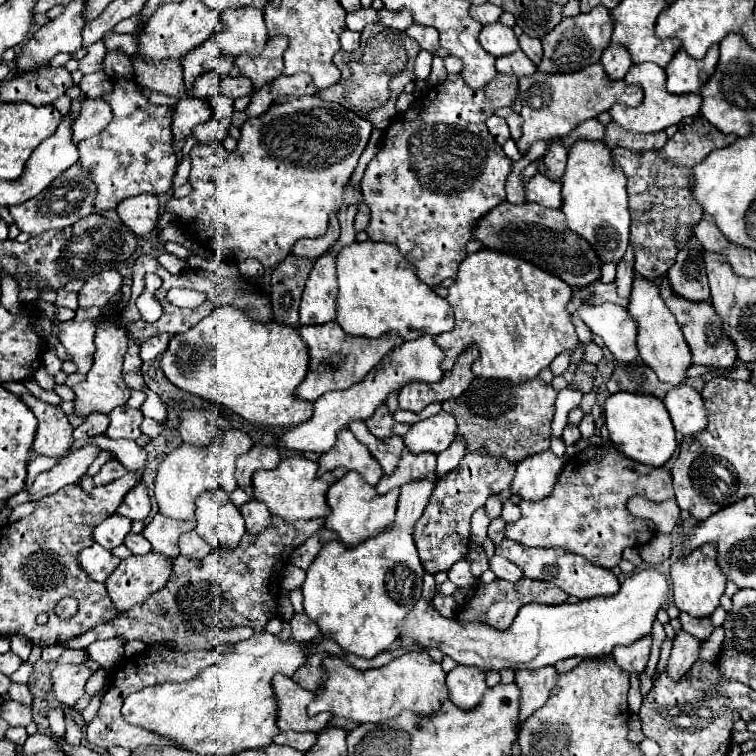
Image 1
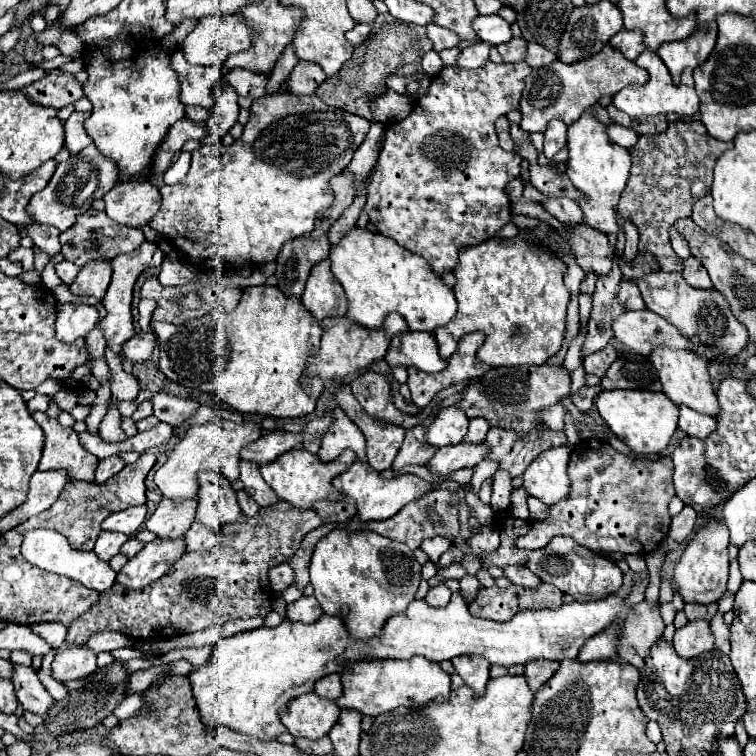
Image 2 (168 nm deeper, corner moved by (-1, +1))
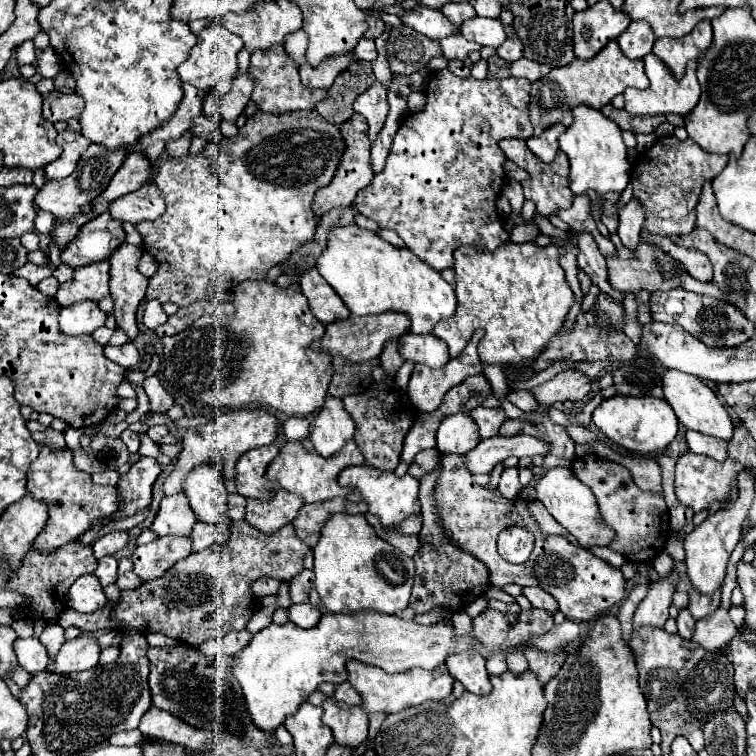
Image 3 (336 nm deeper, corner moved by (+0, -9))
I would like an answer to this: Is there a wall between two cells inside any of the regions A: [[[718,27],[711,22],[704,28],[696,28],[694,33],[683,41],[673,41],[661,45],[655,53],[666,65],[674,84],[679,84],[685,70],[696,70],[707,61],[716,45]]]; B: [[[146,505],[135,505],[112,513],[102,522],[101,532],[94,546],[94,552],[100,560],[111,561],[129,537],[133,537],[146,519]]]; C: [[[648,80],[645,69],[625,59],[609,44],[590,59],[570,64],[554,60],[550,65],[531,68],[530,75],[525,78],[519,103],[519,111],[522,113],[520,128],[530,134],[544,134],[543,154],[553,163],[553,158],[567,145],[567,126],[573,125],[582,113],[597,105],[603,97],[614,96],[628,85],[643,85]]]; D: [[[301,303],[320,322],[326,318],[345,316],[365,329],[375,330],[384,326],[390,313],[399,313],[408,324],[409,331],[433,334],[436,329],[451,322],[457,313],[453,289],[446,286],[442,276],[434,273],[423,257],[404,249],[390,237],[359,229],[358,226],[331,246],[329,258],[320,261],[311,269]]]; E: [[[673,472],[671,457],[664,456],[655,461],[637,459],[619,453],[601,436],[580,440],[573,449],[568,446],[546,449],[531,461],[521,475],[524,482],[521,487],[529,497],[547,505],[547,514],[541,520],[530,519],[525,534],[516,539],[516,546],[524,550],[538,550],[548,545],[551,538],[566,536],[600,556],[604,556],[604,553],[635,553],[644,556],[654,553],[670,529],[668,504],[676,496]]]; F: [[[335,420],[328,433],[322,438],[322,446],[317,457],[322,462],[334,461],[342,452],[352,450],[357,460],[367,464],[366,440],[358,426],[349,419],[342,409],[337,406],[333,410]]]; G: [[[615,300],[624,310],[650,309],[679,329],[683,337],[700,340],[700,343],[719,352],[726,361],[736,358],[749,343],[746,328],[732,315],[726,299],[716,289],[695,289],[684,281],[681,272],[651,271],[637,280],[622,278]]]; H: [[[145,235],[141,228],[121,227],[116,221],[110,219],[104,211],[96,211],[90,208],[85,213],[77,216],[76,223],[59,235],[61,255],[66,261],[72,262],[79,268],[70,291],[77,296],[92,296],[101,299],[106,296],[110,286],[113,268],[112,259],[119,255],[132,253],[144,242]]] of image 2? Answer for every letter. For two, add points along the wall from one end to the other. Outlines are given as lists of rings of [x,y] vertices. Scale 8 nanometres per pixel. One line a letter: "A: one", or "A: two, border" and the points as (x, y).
A: one
B: two, border (101, 530), (123, 532), (128, 537)
C: two, border (566, 126), (561, 120), (553, 119), (543, 132)
D: two, border (329, 257), (330, 270), (344, 291), (346, 299), (345, 315)
E: two, border (571, 449), (566, 467), (569, 490), (560, 500), (547, 506)
F: one
G: two, border (635, 281), (640, 294), (645, 307)
H: two, border (110, 262), (103, 259), (95, 259), (79, 268)

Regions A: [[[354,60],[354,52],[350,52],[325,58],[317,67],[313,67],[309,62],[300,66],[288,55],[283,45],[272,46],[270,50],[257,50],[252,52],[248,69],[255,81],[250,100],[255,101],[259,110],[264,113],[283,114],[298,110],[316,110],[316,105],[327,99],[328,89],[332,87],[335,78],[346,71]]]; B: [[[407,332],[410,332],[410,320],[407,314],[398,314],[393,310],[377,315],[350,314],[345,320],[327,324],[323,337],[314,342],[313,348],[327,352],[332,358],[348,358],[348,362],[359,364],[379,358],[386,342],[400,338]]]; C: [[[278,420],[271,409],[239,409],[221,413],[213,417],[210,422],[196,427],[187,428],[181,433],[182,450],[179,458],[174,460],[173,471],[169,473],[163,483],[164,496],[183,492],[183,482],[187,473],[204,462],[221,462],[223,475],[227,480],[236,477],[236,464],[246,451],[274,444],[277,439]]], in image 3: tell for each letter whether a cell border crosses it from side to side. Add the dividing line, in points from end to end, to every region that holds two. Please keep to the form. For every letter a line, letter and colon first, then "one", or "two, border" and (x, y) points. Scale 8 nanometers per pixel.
A: two, border (299, 65), (299, 78), (304, 86), (312, 89), (324, 88), (327, 90)
B: one
C: one

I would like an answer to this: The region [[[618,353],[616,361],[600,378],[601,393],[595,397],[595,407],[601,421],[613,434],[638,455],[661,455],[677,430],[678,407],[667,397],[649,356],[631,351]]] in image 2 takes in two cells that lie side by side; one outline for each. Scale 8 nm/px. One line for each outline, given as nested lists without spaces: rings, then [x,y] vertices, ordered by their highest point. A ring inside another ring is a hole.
[[[631,351],[618,353],[616,361],[600,378],[601,390],[648,390],[663,392],[656,368],[652,366],[649,356],[638,355]]]
[[[601,390],[595,397],[595,407],[601,421],[613,434],[623,441],[631,451],[638,455],[661,455],[671,443],[674,431],[677,430],[679,418],[678,407],[664,392],[648,390]]]

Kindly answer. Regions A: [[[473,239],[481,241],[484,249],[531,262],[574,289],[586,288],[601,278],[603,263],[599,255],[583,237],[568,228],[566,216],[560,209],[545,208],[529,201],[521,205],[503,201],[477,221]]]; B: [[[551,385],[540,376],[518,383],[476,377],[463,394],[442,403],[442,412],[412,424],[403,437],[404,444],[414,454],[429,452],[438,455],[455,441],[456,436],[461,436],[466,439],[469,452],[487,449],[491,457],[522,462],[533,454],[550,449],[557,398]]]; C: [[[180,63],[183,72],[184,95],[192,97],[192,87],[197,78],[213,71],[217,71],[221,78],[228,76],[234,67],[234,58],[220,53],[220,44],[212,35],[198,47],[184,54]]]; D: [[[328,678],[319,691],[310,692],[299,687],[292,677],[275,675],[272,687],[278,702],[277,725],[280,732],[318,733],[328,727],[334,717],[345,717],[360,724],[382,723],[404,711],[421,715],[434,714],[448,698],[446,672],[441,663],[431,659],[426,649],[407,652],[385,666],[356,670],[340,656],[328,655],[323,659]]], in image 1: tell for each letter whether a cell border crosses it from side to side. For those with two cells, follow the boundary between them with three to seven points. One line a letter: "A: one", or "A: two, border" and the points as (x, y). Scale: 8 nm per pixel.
A: one
B: two, border (442, 411), (444, 410), (454, 417), (457, 427), (456, 435)
C: one
D: two, border (314, 692), (315, 697), (306, 707), (307, 711), (311, 715), (330, 712), (334, 716)

